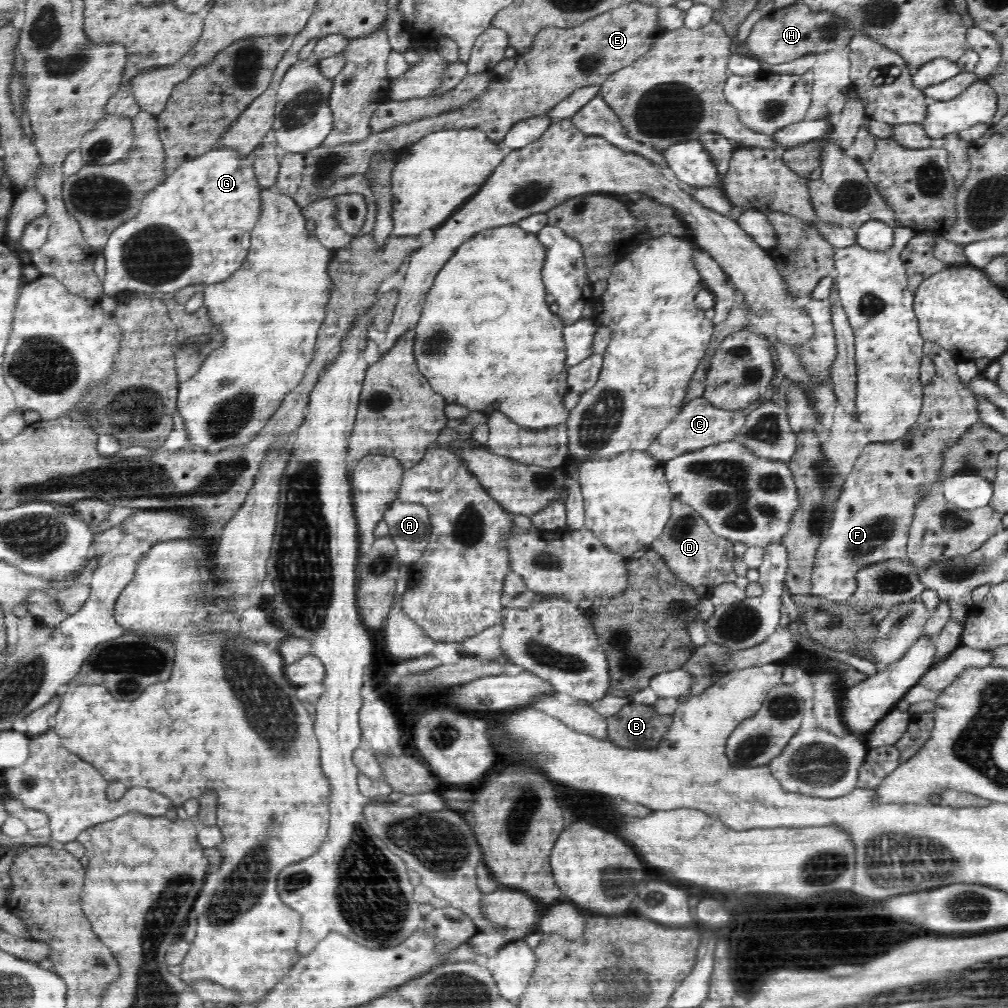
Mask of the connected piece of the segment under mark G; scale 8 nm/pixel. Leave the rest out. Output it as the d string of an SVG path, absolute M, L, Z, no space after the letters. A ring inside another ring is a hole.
M214 147L212 150L205 152L202 156L188 159L183 162L171 175L167 175L162 184L153 188L141 200L138 214L127 220L124 224L117 226L109 236L107 243L104 245L102 254L105 256L105 276L102 278L103 291L106 295L115 297L116 294L130 292L145 293L148 295L174 293L180 288L190 286L190 284L204 283L206 285L214 284L226 280L232 276L246 260L247 254L251 247L251 232L258 222L261 214L262 201L260 192L262 187L257 183L254 172L254 151L248 154L238 153L238 151L224 147Z

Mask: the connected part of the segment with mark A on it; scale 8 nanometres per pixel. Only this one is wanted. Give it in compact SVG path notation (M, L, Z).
M392 501L384 512L389 538L396 543L401 564L410 566L420 560L430 540L430 513L423 504Z

